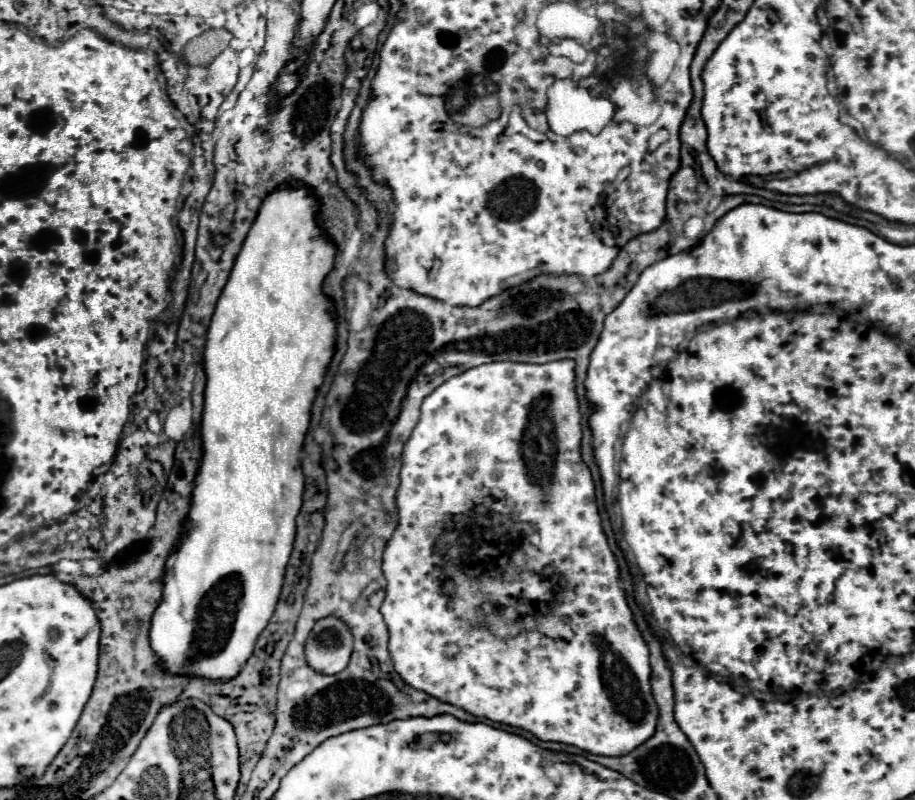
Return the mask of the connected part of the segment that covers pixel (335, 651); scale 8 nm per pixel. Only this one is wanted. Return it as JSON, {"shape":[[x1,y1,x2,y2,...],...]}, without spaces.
{"shape":[[340,617,318,619,306,641,308,665,324,675,336,675,346,669,354,651,350,627]]}

